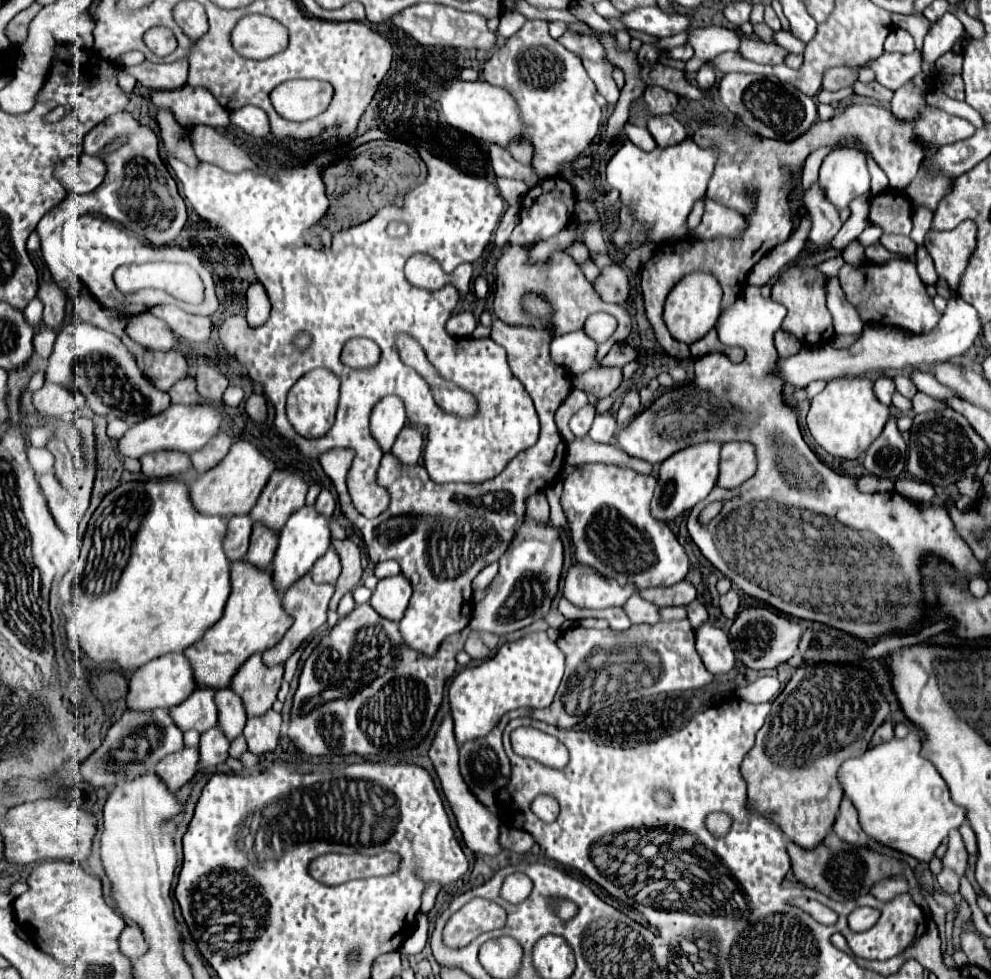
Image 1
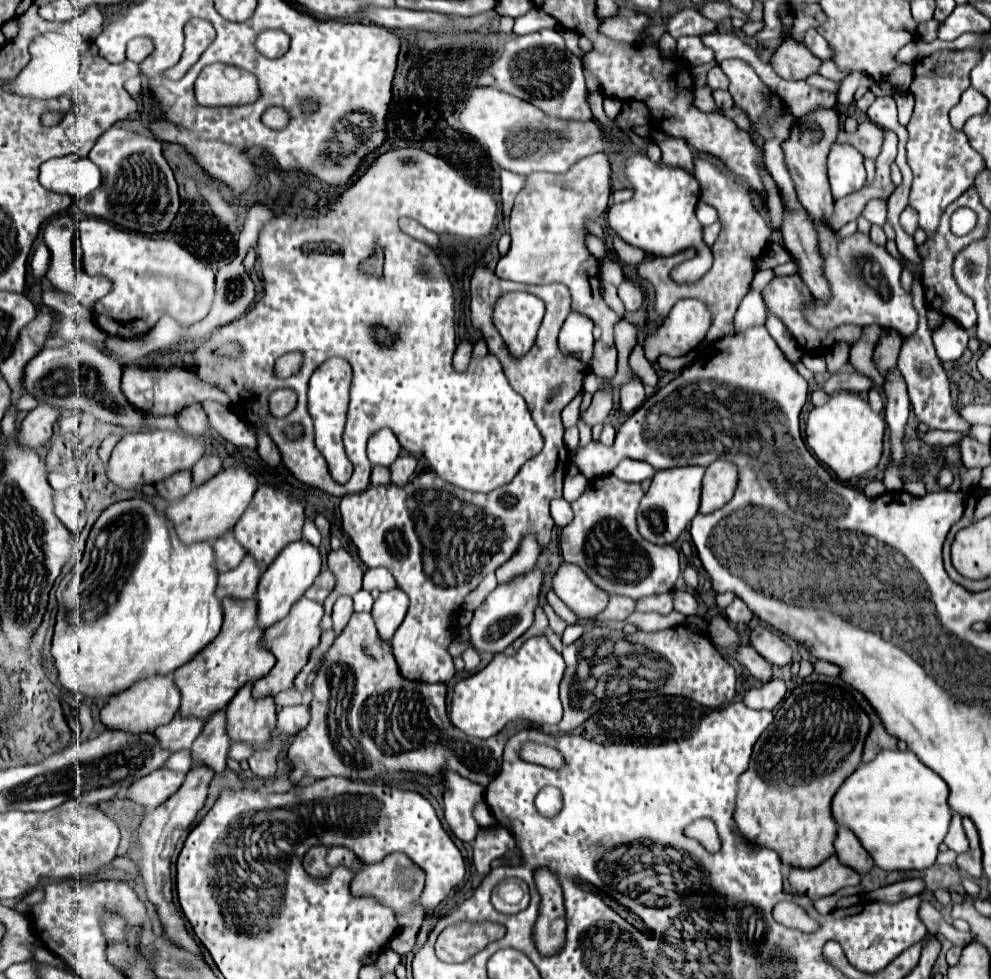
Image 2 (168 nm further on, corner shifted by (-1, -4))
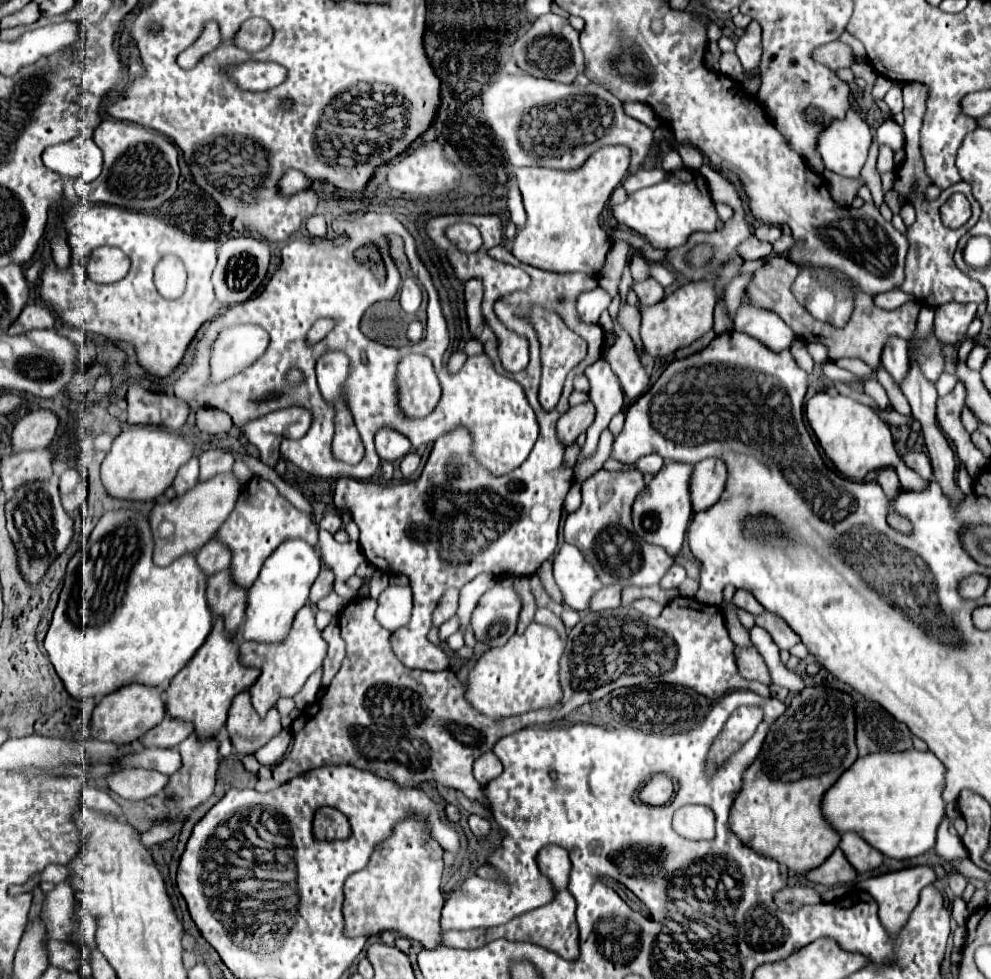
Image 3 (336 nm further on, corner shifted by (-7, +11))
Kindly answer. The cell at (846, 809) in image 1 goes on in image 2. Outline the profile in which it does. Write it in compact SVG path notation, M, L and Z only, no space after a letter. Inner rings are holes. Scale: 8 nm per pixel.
M838 828L834 846L836 846L838 860L842 864L848 864L848 868L856 868L856 872L860 872L860 876L868 874L874 868L874 860L870 858L870 854L862 848L858 838L848 828Z

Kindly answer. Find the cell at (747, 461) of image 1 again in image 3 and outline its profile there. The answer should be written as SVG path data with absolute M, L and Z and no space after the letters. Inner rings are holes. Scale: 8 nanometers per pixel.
M708 457L696 463L694 477L690 481L690 495L696 513L712 507L720 499L726 479L728 479L726 463L720 457Z

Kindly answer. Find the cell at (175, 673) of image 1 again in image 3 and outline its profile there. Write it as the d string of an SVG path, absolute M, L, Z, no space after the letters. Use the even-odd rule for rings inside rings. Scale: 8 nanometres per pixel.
M128 683L114 693L102 697L92 711L92 737L102 737L102 741L136 741L154 725L158 725L166 715L166 687L164 685L140 685Z

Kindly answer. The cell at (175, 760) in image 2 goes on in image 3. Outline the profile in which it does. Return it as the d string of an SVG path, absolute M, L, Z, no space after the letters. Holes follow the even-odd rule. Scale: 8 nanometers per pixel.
M142 749L138 757L134 757L134 767L142 769L158 769L160 773L172 775L178 771L180 753L176 749Z

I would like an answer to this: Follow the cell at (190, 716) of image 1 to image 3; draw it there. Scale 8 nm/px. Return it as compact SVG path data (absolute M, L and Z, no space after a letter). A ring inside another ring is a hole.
M164 717L160 725L150 729L142 737L142 745L146 745L146 747L178 747L192 733L194 733L194 723L174 719L174 717Z

